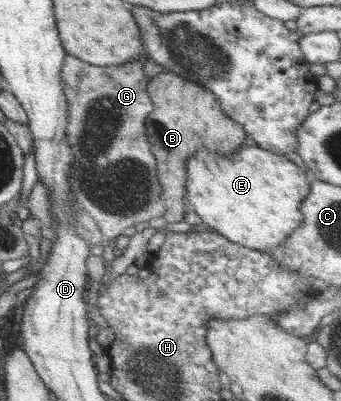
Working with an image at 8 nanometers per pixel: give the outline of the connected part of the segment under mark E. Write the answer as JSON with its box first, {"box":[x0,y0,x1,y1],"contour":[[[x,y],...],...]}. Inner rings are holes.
{"box":[186,146,310,253],"contour":[[[242,146],[236,153],[221,156],[218,153],[198,151],[186,165],[187,202],[203,224],[227,238],[233,244],[262,253],[278,249],[303,221],[301,204],[310,192],[308,176],[302,168],[285,156],[273,154],[258,146]]]}

